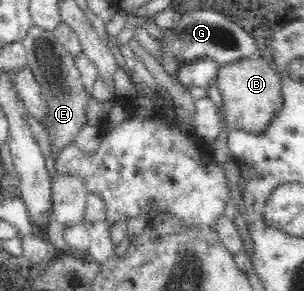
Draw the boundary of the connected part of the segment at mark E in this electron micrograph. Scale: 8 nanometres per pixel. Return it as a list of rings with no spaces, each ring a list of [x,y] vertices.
[[[32,25],[23,38],[22,44],[26,63],[31,66],[40,87],[42,113],[38,120],[44,126],[46,136],[48,136],[50,152],[52,152],[52,160],[55,160],[54,167],[57,172],[59,156],[75,144],[76,136],[88,122],[86,107],[91,97],[82,83],[82,76],[73,59],[74,54],[56,38],[53,30],[44,30]]]

